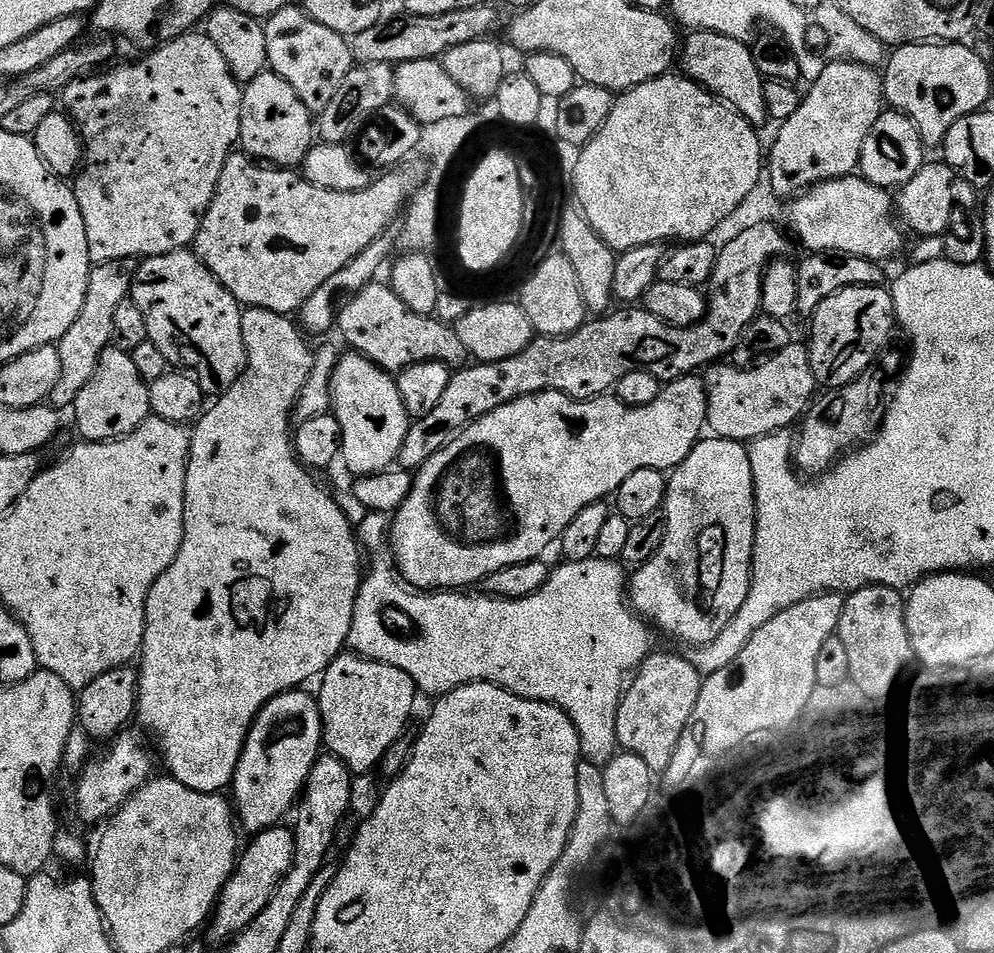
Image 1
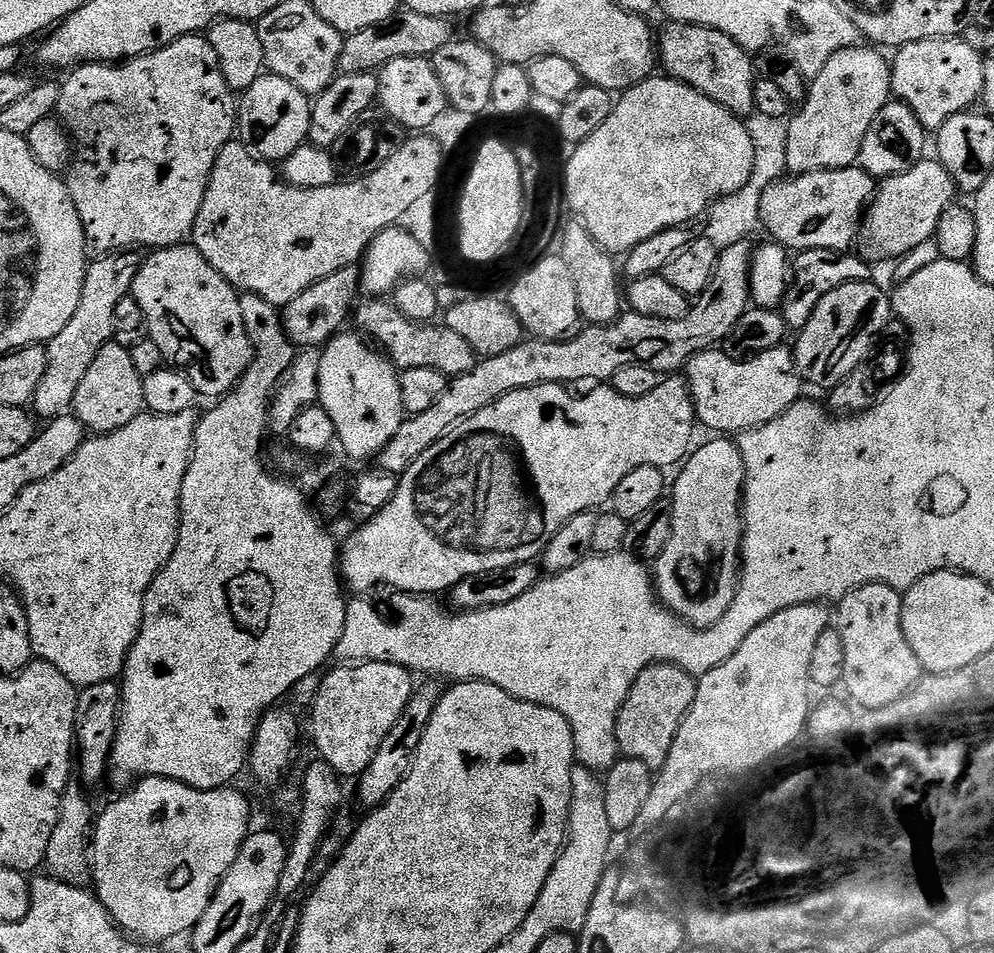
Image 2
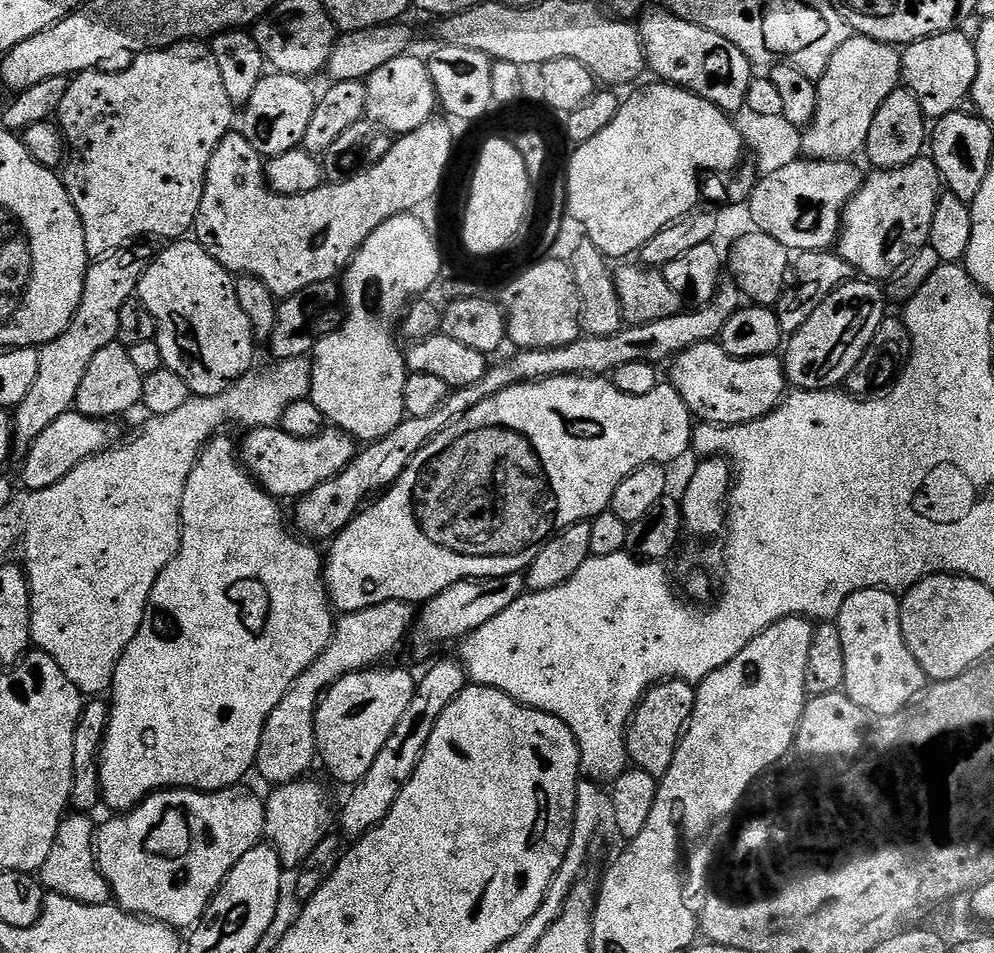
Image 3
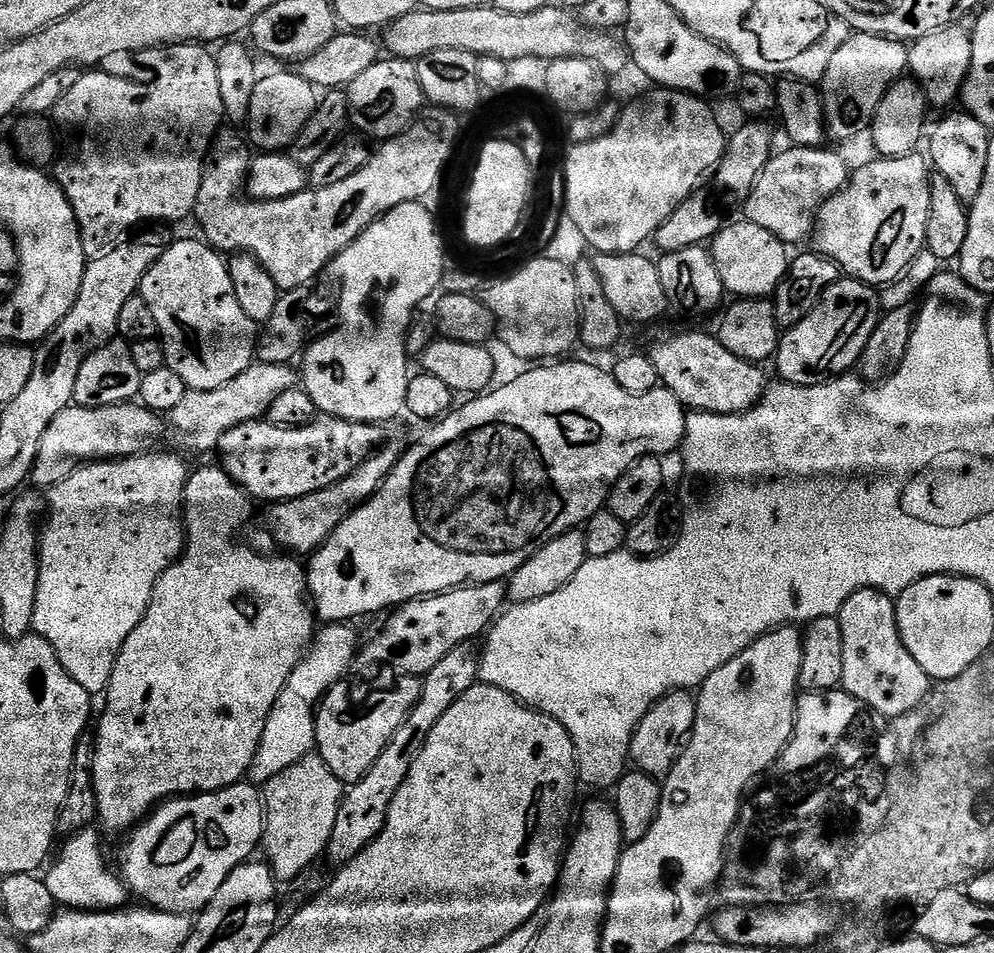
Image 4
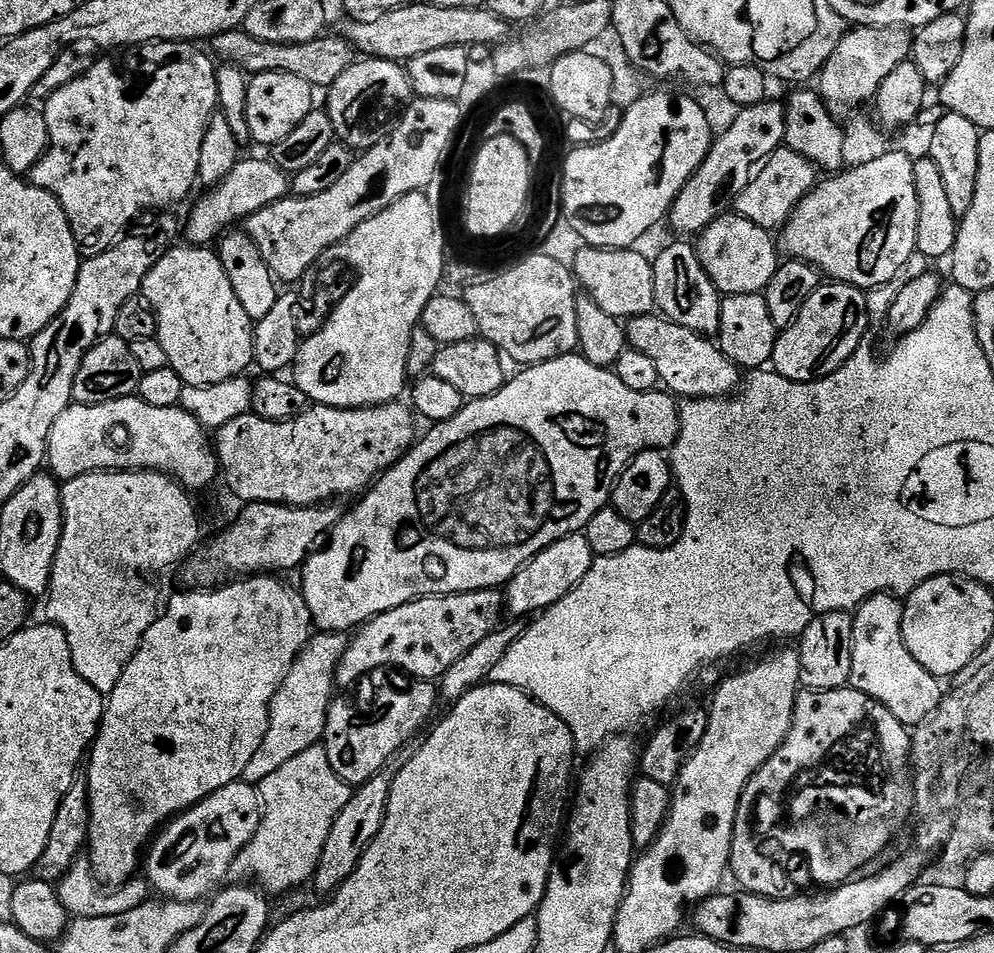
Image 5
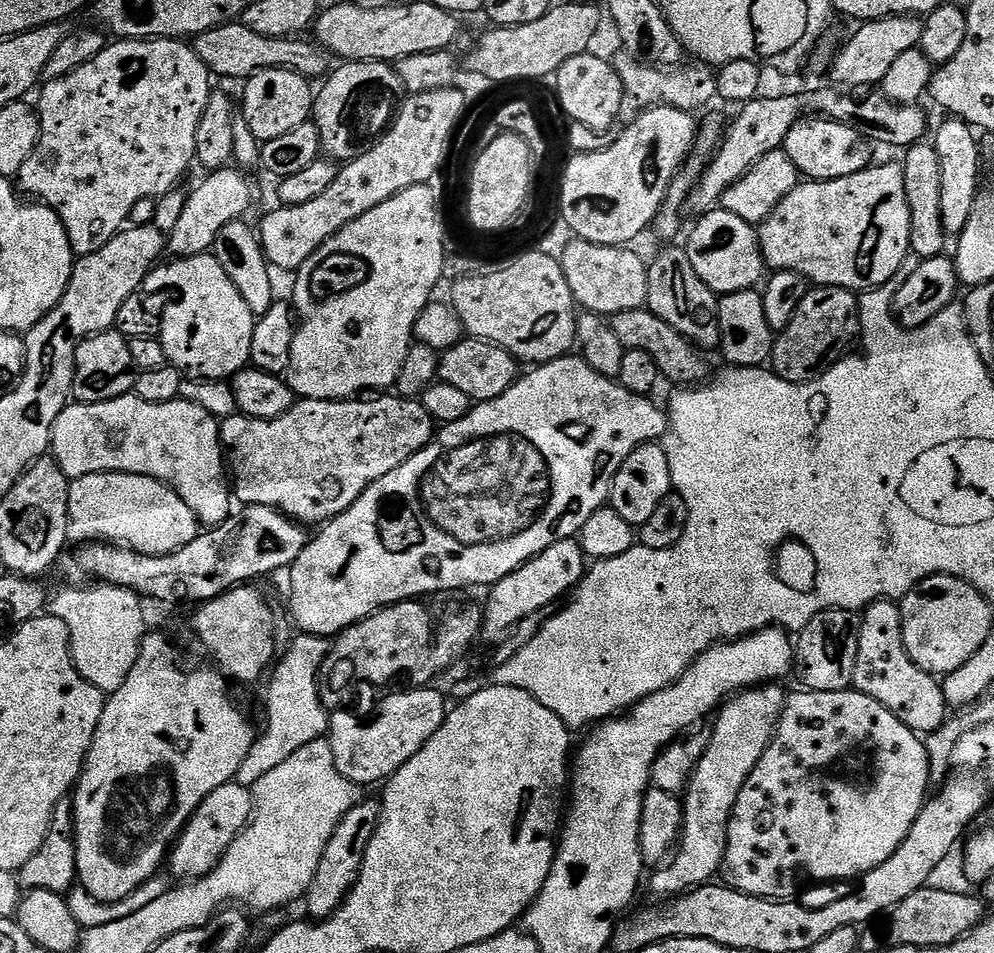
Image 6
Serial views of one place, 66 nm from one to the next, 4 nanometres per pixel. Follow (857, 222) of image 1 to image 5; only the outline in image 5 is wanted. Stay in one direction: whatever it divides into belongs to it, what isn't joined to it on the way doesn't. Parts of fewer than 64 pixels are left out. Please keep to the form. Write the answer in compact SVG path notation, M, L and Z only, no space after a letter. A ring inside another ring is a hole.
M781 146L769 160L765 160L760 165L746 186L746 190L742 190L742 194L736 196L735 215L754 222L754 226L762 226L769 230L783 229L784 223L792 217L792 212L798 206L798 202L802 202L802 198L806 193L812 191L817 183L818 169L816 165L811 164L806 158L802 158L802 154L798 154L786 146Z

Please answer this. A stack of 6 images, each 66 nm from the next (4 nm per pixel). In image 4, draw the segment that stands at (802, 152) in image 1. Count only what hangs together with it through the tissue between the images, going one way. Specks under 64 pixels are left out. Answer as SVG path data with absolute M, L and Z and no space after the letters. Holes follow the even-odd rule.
M856 32L838 46L824 71L822 111L826 132L836 140L852 140L867 129L878 110L878 102L894 81L901 79L908 68L908 48L901 41L869 32Z

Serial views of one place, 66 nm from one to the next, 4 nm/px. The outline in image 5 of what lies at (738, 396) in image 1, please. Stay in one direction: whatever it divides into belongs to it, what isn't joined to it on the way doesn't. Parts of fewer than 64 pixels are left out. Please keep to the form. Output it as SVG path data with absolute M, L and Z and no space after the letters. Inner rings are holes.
M660 314L635 316L627 321L628 348L641 351L654 362L659 383L673 397L690 400L718 400L727 398L742 384L742 372L730 358L722 354L719 343L700 336L686 326L678 326Z

